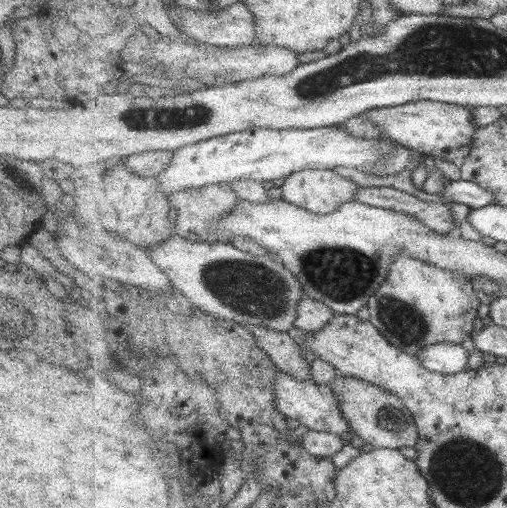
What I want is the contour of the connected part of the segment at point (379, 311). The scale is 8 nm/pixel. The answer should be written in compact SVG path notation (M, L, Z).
M406 252L394 258L382 290L367 302L369 321L400 350L409 355L418 355L422 348L432 344L460 344L471 338L474 322L482 306L472 280L458 270L444 270L430 262L418 260Z

